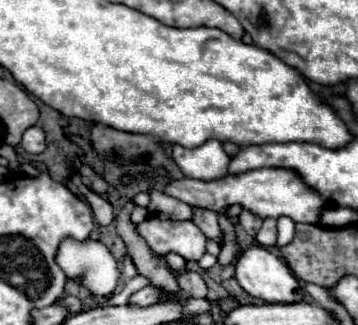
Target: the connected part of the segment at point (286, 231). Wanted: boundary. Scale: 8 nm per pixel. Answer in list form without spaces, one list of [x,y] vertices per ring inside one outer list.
[[[282,216],[282,218],[276,220],[276,226],[278,226],[278,238],[276,238],[274,246],[282,248],[282,246],[286,246],[294,238],[294,222],[290,218]]]

